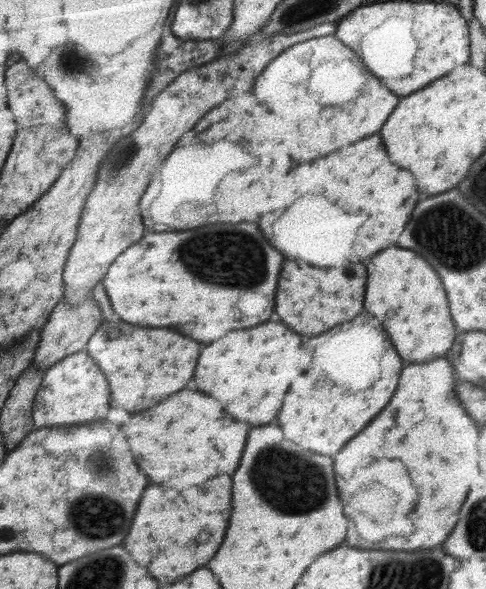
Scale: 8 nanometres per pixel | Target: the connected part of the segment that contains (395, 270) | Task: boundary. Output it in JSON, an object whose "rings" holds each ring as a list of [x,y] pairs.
{"rings":[[[390,247],[372,259],[368,273],[366,309],[388,325],[388,333],[392,333],[400,355],[412,363],[426,363],[434,357],[447,355],[448,349],[454,347],[452,339],[456,329],[448,315],[448,293],[438,271],[414,251]]]}

